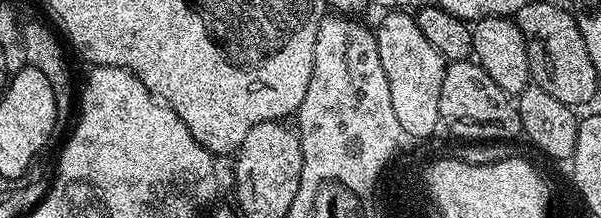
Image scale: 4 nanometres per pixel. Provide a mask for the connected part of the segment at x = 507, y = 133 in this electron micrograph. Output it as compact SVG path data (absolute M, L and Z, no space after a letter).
M474 59L448 63L445 78L441 82L439 118L444 129L447 127L453 135L465 140L464 142L510 142L509 140L515 135L518 137L523 131L516 101L507 96L505 90L501 90L501 86L497 86L497 82L493 82L493 78L489 78L489 74L485 74L485 70Z

